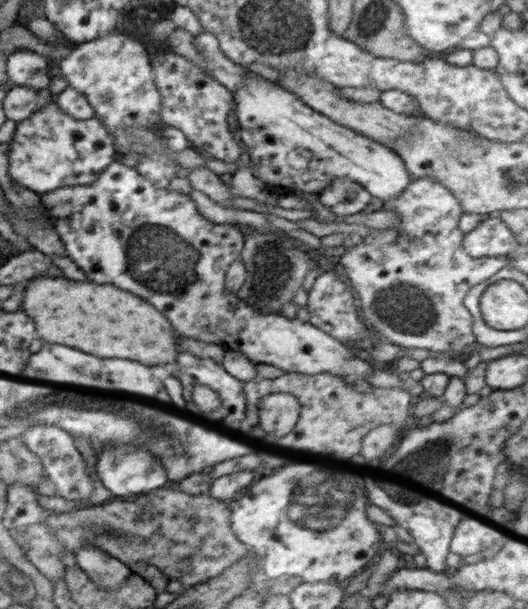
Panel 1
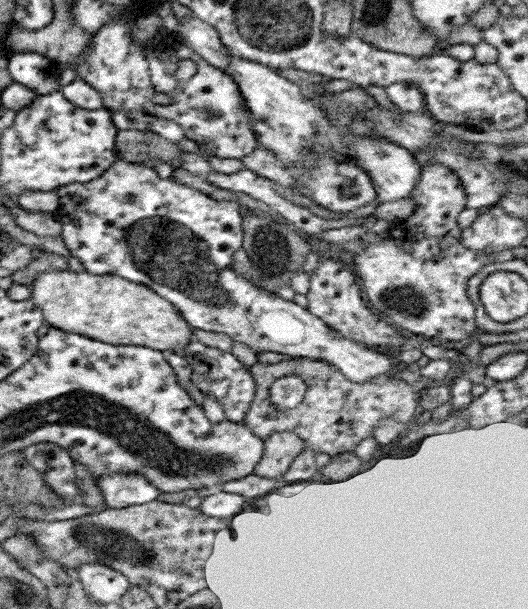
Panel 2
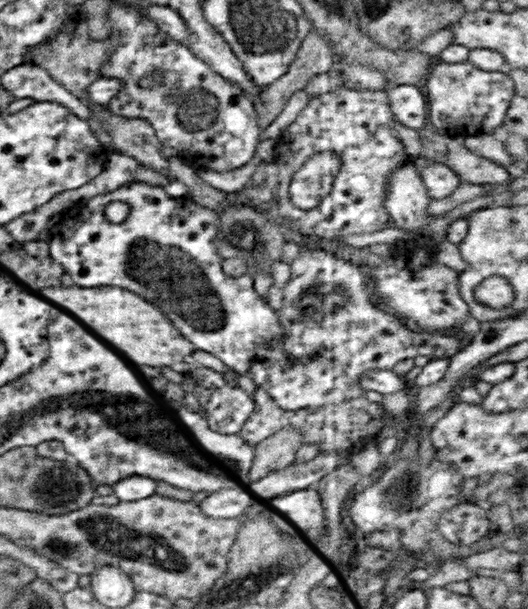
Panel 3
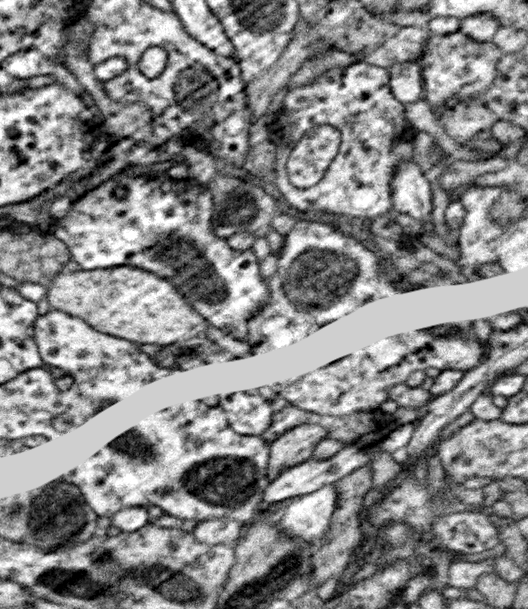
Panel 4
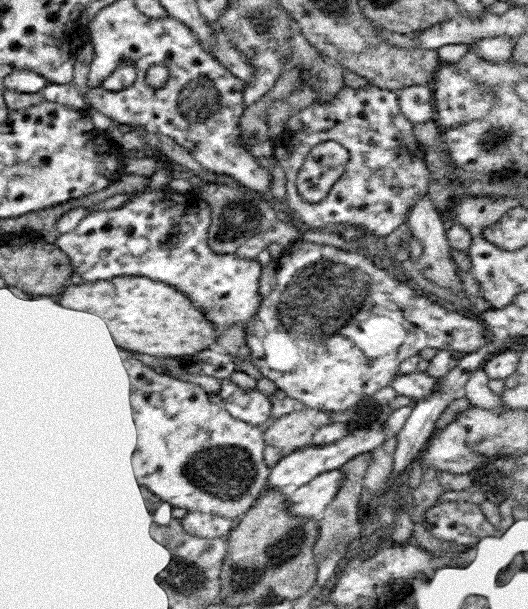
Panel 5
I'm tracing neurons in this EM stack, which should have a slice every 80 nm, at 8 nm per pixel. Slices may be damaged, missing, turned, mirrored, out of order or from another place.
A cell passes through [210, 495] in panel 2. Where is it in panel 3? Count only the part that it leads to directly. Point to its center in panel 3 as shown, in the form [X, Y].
[231, 504]

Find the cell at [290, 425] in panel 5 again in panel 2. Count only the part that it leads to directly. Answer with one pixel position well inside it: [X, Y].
[280, 449]

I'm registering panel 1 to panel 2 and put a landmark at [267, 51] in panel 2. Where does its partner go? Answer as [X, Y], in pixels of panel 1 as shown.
[264, 59]

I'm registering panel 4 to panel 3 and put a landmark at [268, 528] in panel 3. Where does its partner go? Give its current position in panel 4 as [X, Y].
[264, 547]

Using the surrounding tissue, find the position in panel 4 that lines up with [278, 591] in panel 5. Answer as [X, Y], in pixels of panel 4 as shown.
[282, 601]

